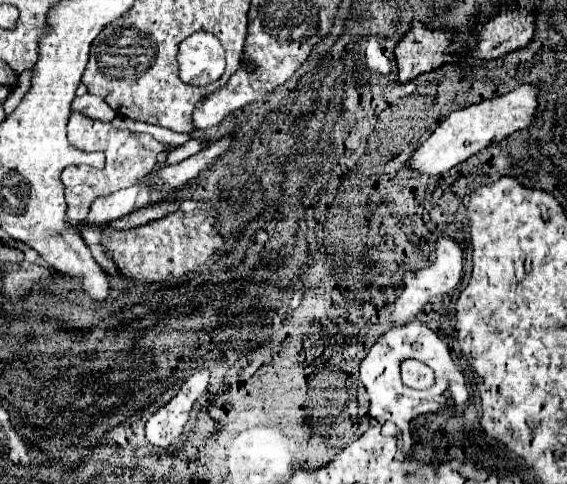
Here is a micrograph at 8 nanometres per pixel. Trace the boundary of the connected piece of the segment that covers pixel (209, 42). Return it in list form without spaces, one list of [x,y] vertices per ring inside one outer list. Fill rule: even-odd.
[[[198,31],[180,43],[178,51],[180,79],[204,87],[224,73],[222,43],[206,31]]]

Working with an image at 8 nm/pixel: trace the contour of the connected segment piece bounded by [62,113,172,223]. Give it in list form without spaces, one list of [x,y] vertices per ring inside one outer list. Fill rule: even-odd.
[[[72,113],[68,121],[68,141],[82,151],[102,151],[106,155],[106,167],[94,169],[94,167],[66,167],[62,171],[62,183],[66,187],[66,203],[68,203],[68,221],[78,223],[86,219],[86,213],[90,211],[92,203],[98,197],[112,195],[118,189],[134,185],[138,179],[142,179],[154,165],[156,155],[160,151],[170,151],[170,145],[162,145],[150,135],[144,133],[130,133],[130,131],[118,131],[112,129],[108,123],[94,121],[82,113]]]

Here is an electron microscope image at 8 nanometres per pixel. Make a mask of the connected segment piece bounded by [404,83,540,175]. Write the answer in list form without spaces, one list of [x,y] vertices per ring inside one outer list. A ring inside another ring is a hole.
[[[526,83],[526,85],[518,85],[506,95],[496,95],[492,99],[450,113],[450,117],[442,121],[436,127],[436,131],[412,153],[404,169],[422,175],[442,175],[452,167],[456,167],[458,163],[466,161],[468,157],[476,155],[478,151],[486,149],[488,145],[502,141],[504,137],[508,137],[518,129],[530,127],[538,113],[538,93],[540,93],[540,85]]]

